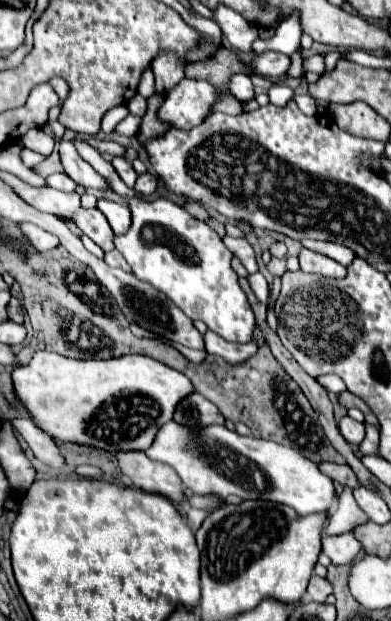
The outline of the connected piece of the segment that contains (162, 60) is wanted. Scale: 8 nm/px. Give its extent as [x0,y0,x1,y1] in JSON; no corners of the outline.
[152,51,184,95]

